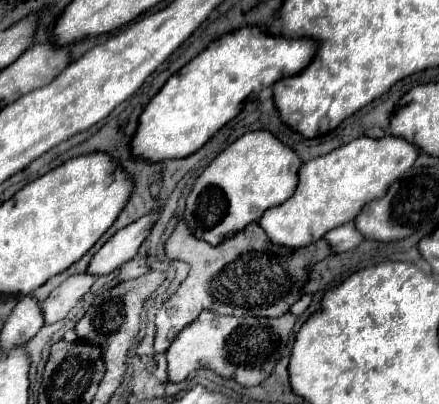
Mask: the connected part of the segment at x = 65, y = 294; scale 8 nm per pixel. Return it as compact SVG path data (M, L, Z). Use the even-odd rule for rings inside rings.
M79 273L79 275L69 277L67 281L63 281L55 291L51 291L51 295L41 303L45 325L61 321L77 305L77 301L89 291L89 287L93 285L95 279L97 277L93 277L93 275Z

